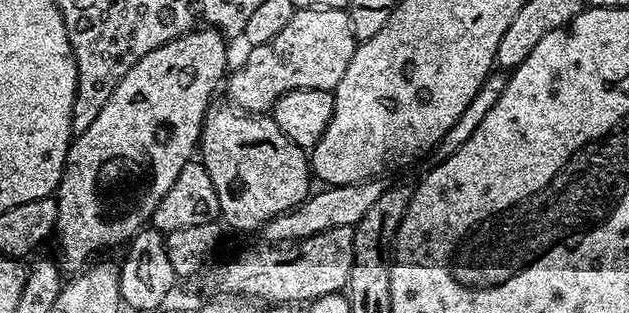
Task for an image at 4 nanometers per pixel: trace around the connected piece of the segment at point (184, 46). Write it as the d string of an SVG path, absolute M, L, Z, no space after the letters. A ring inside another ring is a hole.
M202 25L152 49L152 53L144 53L144 57L140 57L140 61L136 61L124 77L120 77L120 85L112 89L112 97L104 101L104 109L100 109L96 121L92 121L84 133L73 136L56 192L56 240L62 246L63 257L67 259L67 272L83 270L84 265L97 256L94 255L97 251L114 247L117 243L125 244L153 220L160 197L168 193L180 169L195 158L202 138L202 122L212 106L210 98L221 83L223 86L228 75L226 43L227 36L221 31Z

